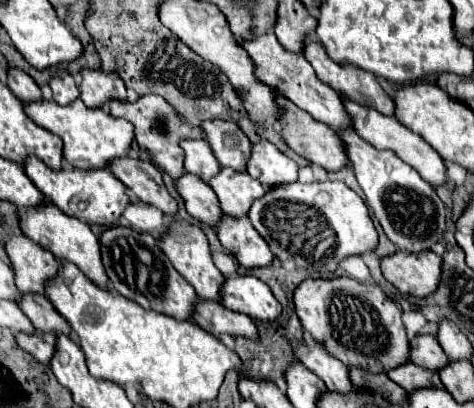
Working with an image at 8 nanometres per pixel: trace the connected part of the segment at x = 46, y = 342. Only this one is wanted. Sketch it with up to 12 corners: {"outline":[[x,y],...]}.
{"outline":[[16,333],[16,343],[48,365],[56,335]]}

